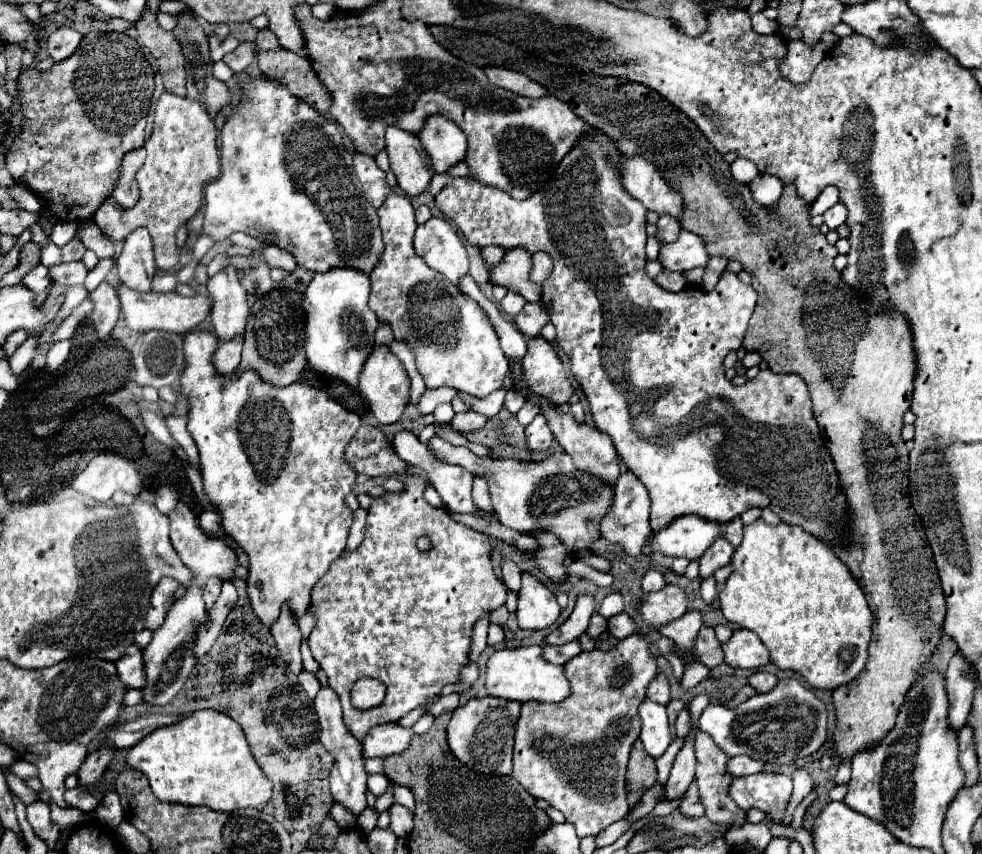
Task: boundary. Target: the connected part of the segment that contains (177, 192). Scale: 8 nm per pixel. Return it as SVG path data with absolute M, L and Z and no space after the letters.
M165 90L157 100L155 124L151 138L145 142L145 150L147 160L137 172L141 190L139 202L129 210L113 210L111 202L103 202L93 220L111 240L125 240L131 230L145 226L153 238L157 266L171 270L179 264L175 230L201 208L205 184L219 176L217 128L201 102Z

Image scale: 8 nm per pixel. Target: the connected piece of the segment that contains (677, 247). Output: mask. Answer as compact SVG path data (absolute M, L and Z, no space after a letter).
M681 230L677 242L661 246L659 260L663 262L665 270L687 272L697 266L705 268L705 264L709 262L709 254L707 254L705 242L703 242L703 238L699 238L699 234Z

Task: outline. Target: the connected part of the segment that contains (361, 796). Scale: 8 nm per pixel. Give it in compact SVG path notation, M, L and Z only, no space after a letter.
M321 686L315 700L315 712L319 716L319 726L321 726L321 744L327 748L327 752L333 756L333 770L331 770L331 794L337 802L341 802L345 808L349 808L355 816L359 816L365 808L367 808L367 802L365 802L365 790L367 790L367 772L363 768L365 764L365 758L363 758L363 750L361 750L361 742L357 742L349 730L345 728L343 724L343 714L341 714L341 704L339 704L339 698L337 694L333 692L333 688L329 686Z

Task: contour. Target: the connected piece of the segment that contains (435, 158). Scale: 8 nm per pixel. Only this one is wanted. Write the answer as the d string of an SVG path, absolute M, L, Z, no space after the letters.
M431 114L425 118L425 126L419 130L423 150L431 158L435 172L445 172L455 162L461 162L467 152L467 138L459 126L443 114Z

